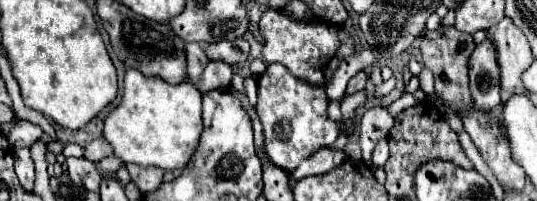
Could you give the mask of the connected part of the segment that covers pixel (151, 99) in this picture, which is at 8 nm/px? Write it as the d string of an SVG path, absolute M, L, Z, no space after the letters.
M128 68L124 74L124 94L120 104L104 118L104 138L114 148L114 156L124 164L160 166L162 170L184 168L194 154L202 132L202 94L190 82L168 84L158 76L144 76Z

